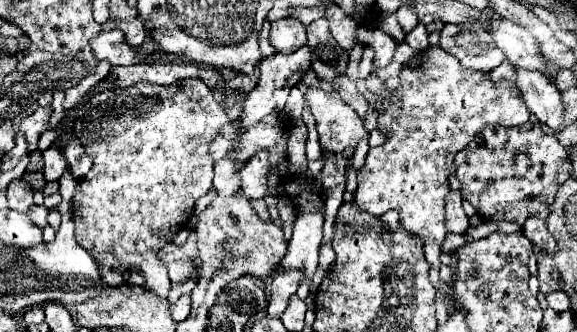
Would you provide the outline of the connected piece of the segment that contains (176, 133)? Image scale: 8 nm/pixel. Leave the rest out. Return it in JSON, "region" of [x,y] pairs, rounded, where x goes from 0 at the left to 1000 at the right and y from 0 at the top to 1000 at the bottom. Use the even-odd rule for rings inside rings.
{"region":[[[314,238],[289,262],[237,250],[227,268],[213,268],[213,292],[206,274],[182,274],[154,298],[154,310],[133,334],[123,407],[109,401],[102,431],[130,533],[144,533],[161,479],[158,515],[137,539],[127,593],[127,672],[133,732],[165,774],[179,858],[203,864],[210,858],[210,834],[220,810],[241,810],[251,837],[250,867],[255,877],[265,877],[282,901],[291,895],[296,849],[289,798],[272,768],[328,672],[338,605],[366,569],[369,473],[362,467],[362,431],[369,431],[380,383],[393,364],[400,364],[397,346],[369,298],[366,268],[345,238]],[[140,419],[151,419],[151,431],[165,437],[151,437],[147,455]]]}

